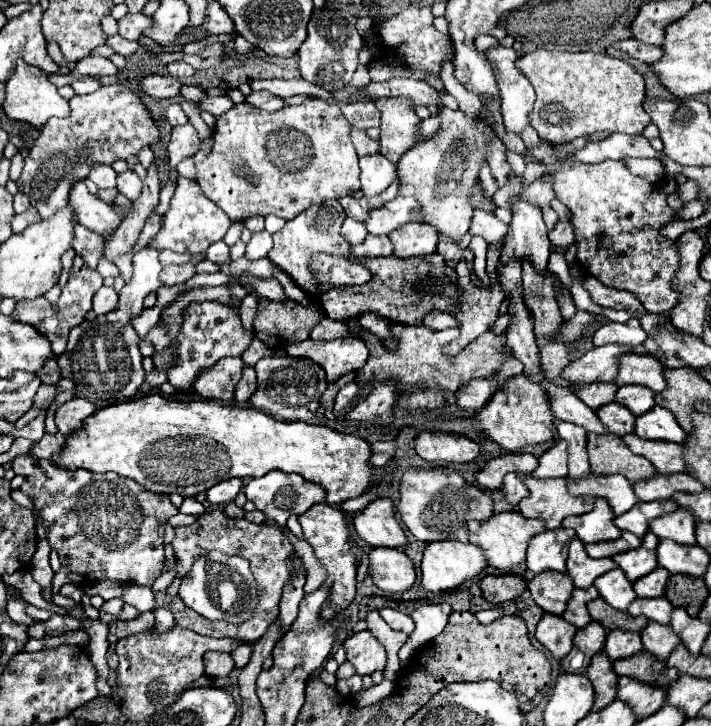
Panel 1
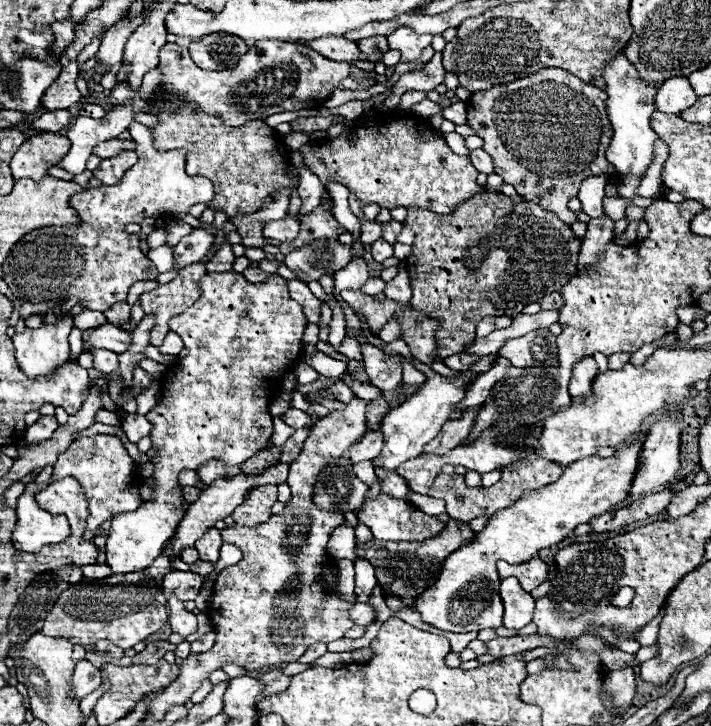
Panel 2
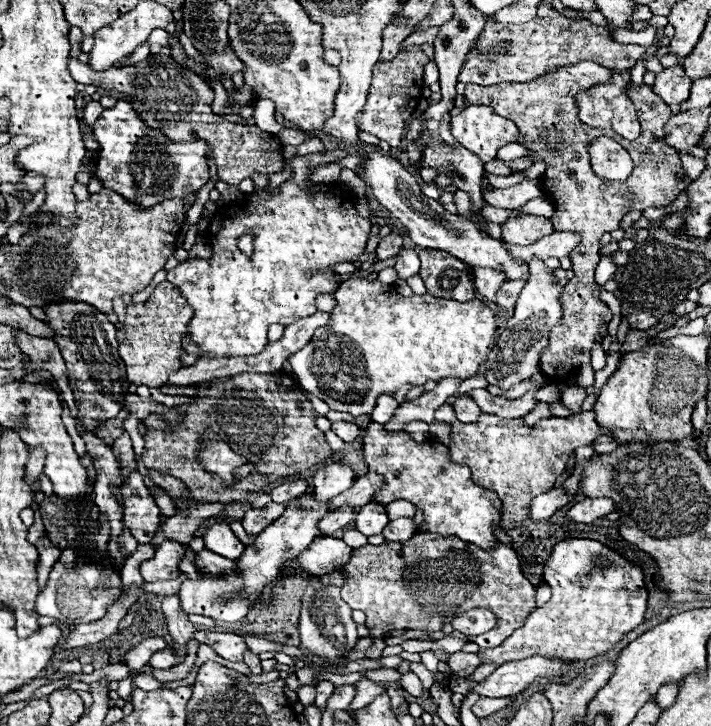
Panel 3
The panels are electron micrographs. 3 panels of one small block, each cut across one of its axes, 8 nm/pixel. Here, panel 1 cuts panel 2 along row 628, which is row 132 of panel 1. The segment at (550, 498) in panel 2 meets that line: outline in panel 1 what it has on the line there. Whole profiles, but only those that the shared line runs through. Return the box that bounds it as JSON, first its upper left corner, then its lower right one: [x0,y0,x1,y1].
[396,106,494,242]

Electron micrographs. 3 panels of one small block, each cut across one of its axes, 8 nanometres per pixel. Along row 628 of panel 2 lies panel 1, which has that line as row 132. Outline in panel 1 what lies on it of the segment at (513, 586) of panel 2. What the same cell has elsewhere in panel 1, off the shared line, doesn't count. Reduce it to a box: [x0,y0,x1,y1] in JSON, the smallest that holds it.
[488,46,534,134]

